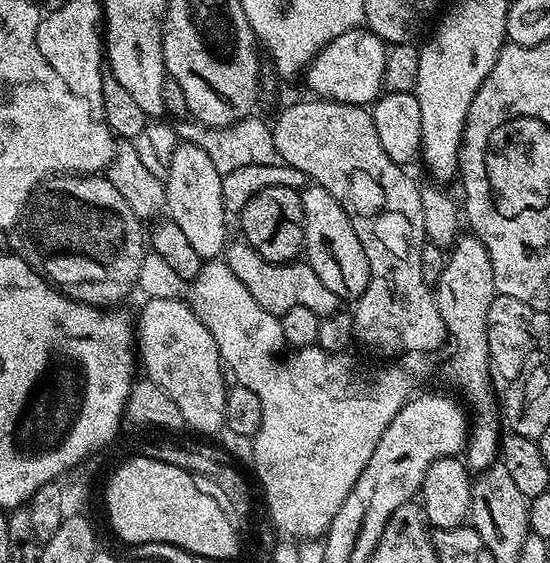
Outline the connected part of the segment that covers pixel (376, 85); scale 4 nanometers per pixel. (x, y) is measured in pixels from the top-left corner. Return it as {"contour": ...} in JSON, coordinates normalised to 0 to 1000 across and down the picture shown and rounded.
{"contour":[[[655,46],[635,53],[627,60],[613,60],[613,67],[605,67],[605,75],[593,78],[585,89],[580,91],[575,99],[565,105],[564,114],[555,124],[555,137],[558,135],[558,149],[567,156],[571,169],[580,174],[593,174],[598,178],[609,178],[615,185],[651,185],[655,188],[680,187],[682,179],[689,176],[693,165],[698,162],[696,140],[700,139],[700,103],[704,101],[705,80],[685,60],[678,60],[675,52],[665,46]]]}

